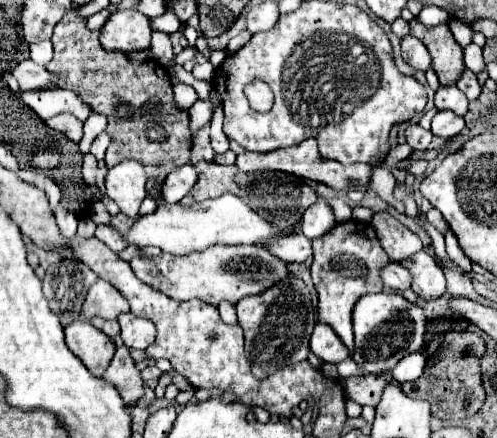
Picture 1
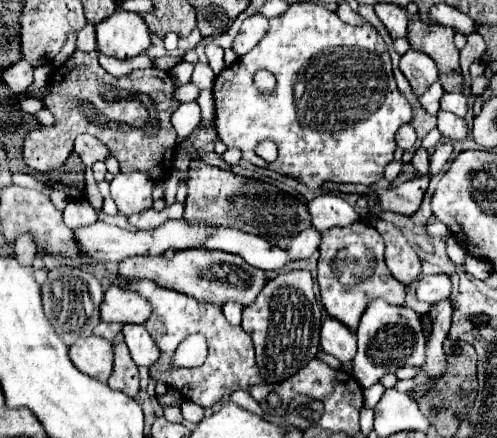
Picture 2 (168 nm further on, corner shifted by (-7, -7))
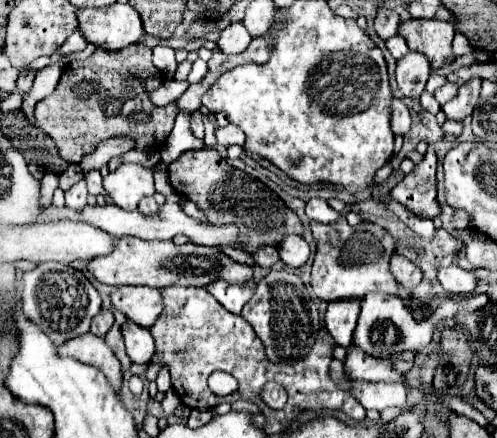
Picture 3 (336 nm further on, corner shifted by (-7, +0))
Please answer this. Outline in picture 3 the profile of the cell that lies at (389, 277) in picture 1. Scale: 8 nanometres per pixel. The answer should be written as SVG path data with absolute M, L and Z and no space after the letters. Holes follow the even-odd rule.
M440 267L436 275L438 283L444 291L456 295L468 295L476 289L476 275L472 271L464 271L460 267Z

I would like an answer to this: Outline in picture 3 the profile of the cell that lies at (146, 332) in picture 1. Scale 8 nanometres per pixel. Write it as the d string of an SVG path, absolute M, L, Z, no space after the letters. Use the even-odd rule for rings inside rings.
M126 321L122 325L122 335L126 341L128 357L134 363L150 363L152 361L152 355L156 353L156 345L154 345L154 339L146 327Z

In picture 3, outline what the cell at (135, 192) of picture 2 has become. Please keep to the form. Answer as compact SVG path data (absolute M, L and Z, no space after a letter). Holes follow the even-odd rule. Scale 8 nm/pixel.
M124 163L104 179L104 189L112 201L128 211L134 211L140 199L154 195L152 169L138 163Z

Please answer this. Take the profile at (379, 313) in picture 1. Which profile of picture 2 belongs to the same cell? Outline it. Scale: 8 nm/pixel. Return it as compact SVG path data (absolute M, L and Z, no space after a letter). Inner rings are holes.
M372 300L360 320L356 336L358 352L352 360L352 374L362 388L370 388L388 372L396 372L402 366L422 366L426 360L426 338L422 332L420 318L414 310L406 306L392 306L386 300Z

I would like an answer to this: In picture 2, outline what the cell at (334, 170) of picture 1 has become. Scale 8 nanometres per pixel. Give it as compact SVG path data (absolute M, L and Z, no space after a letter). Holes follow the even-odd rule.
M416 176L408 182L404 182L398 188L388 188L388 190L378 190L378 198L380 198L380 208L382 210L390 210L402 216L412 216L418 212L424 192L428 188L430 176Z

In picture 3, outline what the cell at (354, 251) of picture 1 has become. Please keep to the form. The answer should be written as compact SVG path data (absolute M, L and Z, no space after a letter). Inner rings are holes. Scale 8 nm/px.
M340 219L332 225L310 223L312 235L316 239L316 257L312 265L312 291L322 301L346 301L362 299L366 293L380 291L388 295L398 295L398 283L394 281L388 261L396 251L396 241L392 235L376 223L362 223L350 227L346 219Z

